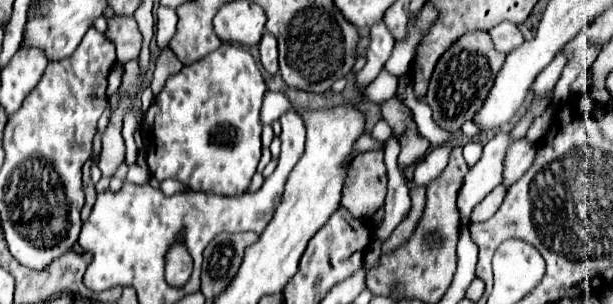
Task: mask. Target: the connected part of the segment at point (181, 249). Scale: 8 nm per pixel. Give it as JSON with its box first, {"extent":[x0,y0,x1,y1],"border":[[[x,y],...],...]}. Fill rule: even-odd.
{"extent":[165,244,193,286],"border":[[[173,244],[165,256],[165,280],[171,286],[183,286],[193,268],[193,260],[183,244]]]}

